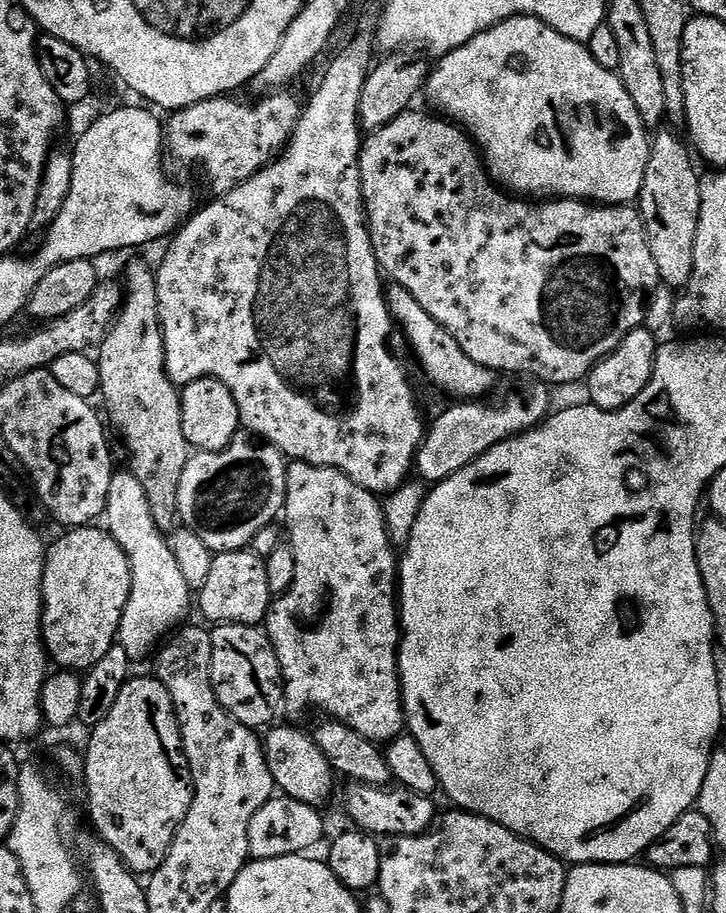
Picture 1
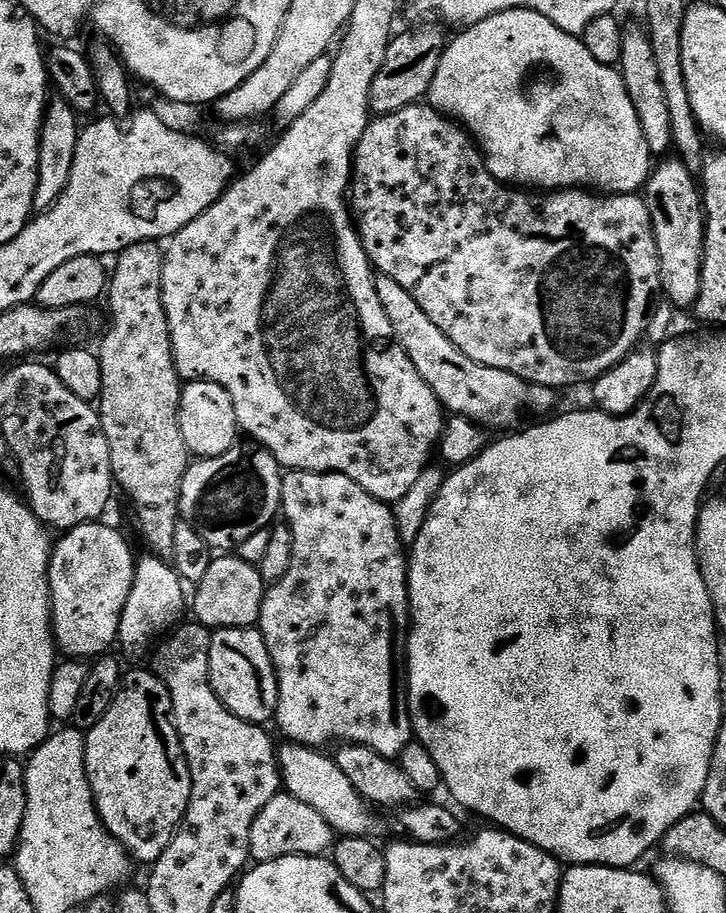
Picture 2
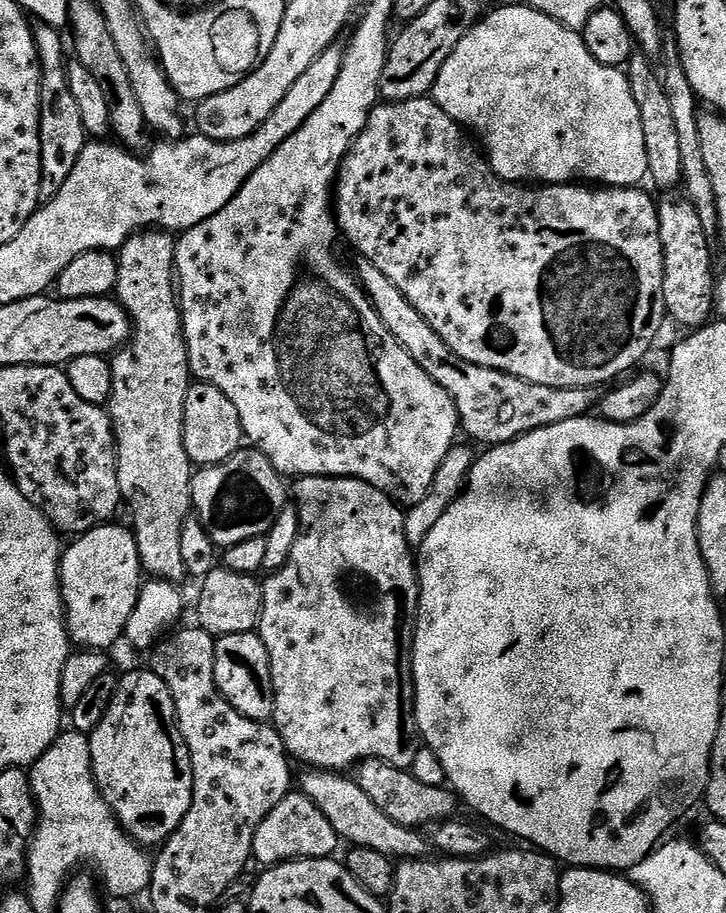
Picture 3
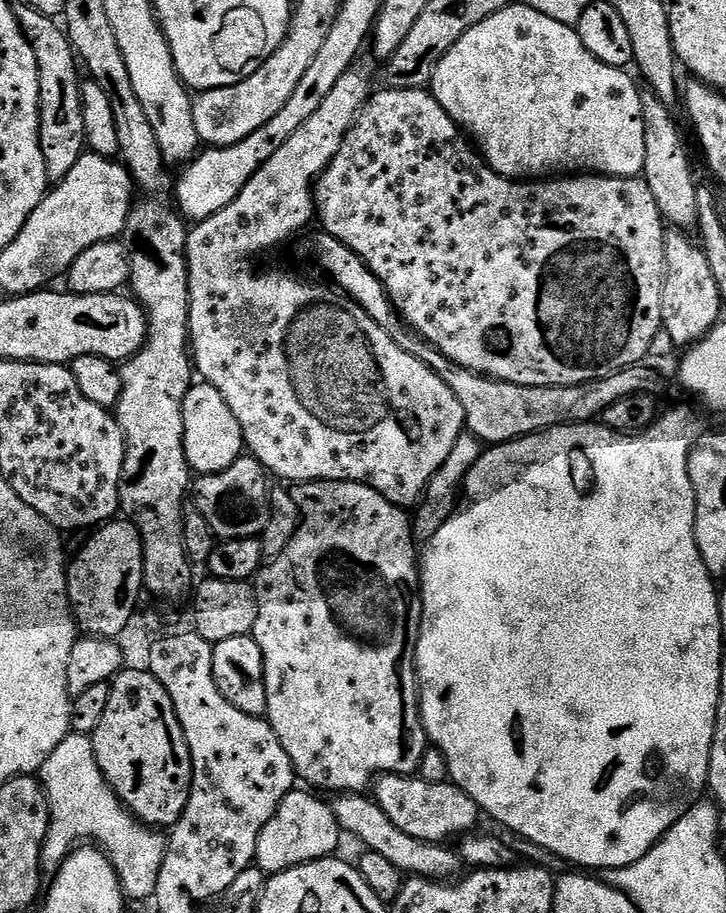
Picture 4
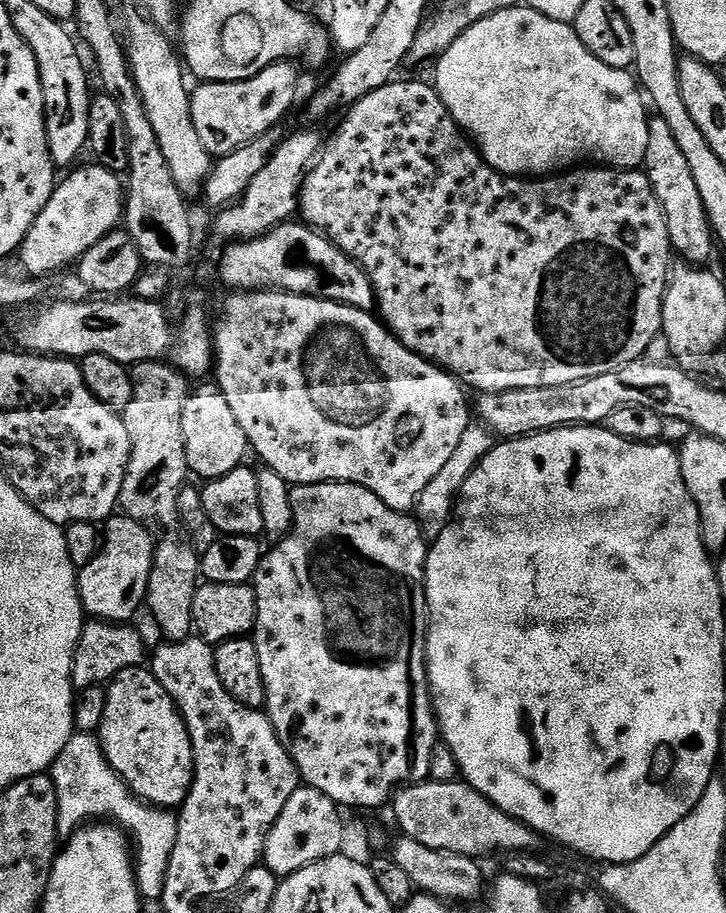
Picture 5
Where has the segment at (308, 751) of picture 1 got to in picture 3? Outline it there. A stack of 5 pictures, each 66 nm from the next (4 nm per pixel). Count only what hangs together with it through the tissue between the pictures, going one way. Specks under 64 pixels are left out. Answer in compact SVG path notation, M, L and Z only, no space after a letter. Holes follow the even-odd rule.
M308 770L305 773L301 780L299 777L299 791L306 798L310 798L310 802L314 802L314 806L318 806L322 814L326 814L326 822L334 826L336 835L341 841L349 840L347 842L349 845L378 850L401 861L418 860L429 855L429 841L425 837L423 840L420 837L423 835L417 829L402 826L394 822L394 818L386 818L386 814L382 814L382 810L378 810L378 806L370 802L370 797L362 794L355 779L339 772Z

